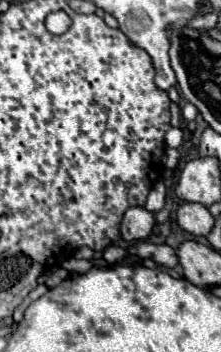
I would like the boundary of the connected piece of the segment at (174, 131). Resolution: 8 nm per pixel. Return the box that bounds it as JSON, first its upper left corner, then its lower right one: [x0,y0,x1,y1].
[165,127,184,148]

